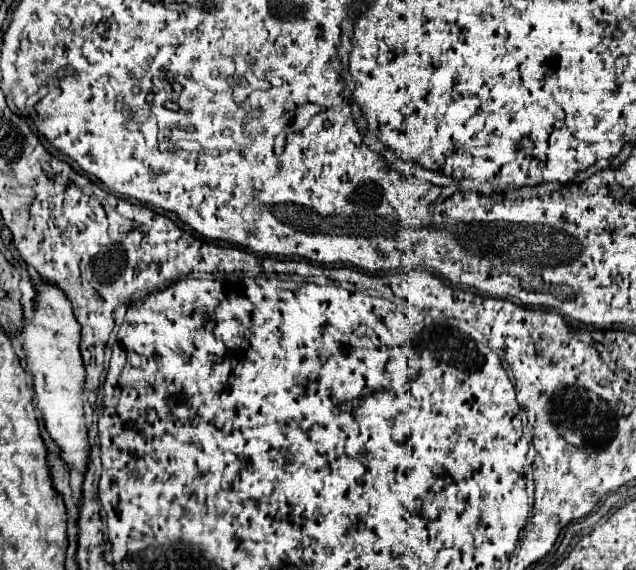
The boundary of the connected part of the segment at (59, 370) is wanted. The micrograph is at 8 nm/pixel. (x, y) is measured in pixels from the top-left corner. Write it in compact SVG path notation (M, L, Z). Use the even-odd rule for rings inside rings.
M45 281L35 285L37 305L33 321L25 321L21 333L23 349L27 353L27 363L33 369L33 385L37 393L37 409L45 421L49 437L59 447L59 459L69 471L77 469L81 475L87 471L87 461L91 457L93 445L87 437L85 417L83 417L83 385L85 385L85 367L79 351L79 323L73 315L71 303L63 293Z

